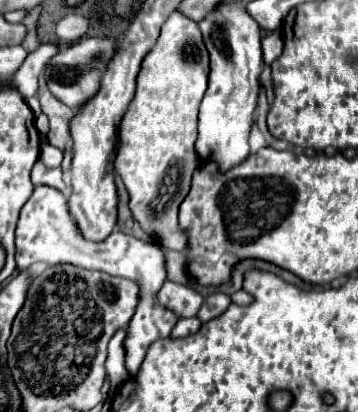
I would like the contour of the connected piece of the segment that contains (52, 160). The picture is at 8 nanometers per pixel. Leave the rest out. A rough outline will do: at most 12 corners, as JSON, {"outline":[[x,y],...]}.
{"outline":[[45,144],[39,158],[49,168],[59,168],[63,152]]}

